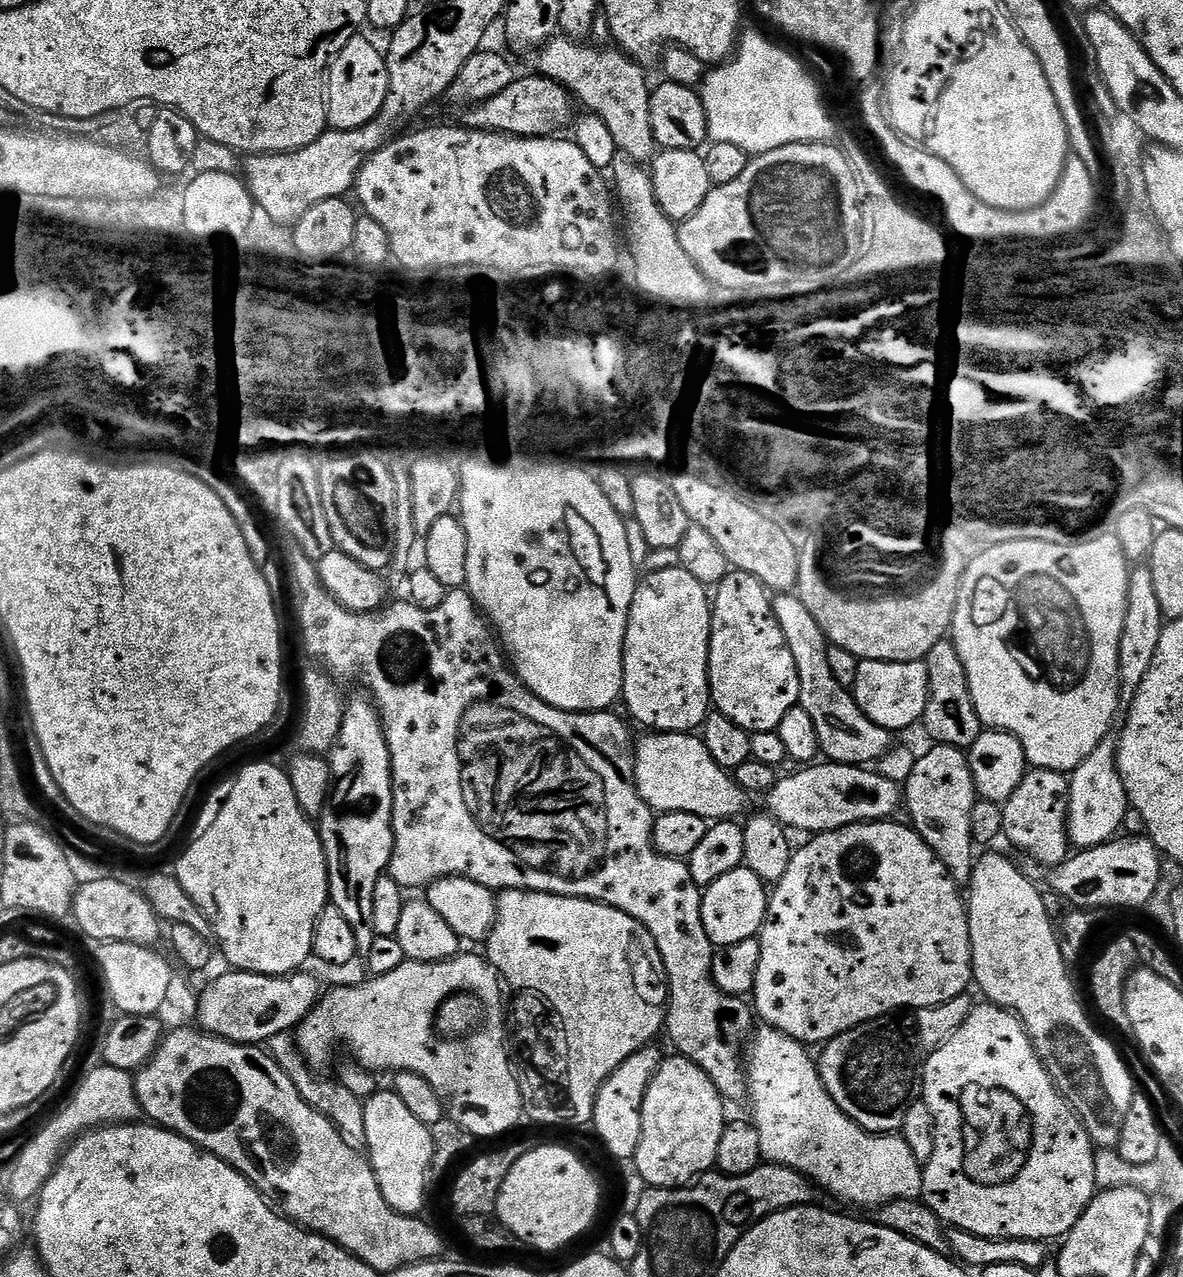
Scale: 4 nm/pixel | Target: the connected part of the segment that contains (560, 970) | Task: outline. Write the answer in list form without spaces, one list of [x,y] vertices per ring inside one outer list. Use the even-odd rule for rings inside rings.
[[[505,888],[496,897],[496,922],[492,925],[491,932],[486,937],[486,945],[488,944],[488,952],[486,951],[486,959],[493,968],[496,969],[497,973],[501,976],[503,983],[508,984],[512,988],[512,1000],[510,996],[510,1020],[516,1023],[516,1050],[514,1046],[514,1052],[520,1056],[524,1056],[525,1064],[524,1068],[528,1072],[532,1072],[536,1068],[535,1060],[544,1067],[544,1080],[548,1084],[552,1084],[556,1080],[556,1084],[560,1088],[556,1088],[552,1092],[552,1096],[547,1096],[542,1089],[536,1088],[530,1092],[530,1102],[524,1105],[524,1116],[527,1119],[537,1120],[540,1124],[585,1124],[585,1126],[591,1125],[592,1115],[594,1114],[594,1102],[596,1101],[596,1095],[601,1086],[606,1082],[606,1078],[610,1078],[610,1074],[614,1074],[614,1070],[618,1070],[618,1066],[622,1066],[622,1062],[626,1062],[626,1058],[630,1058],[630,1054],[634,1054],[638,1050],[649,1047],[653,1043],[652,1040],[656,1035],[663,1033],[666,1028],[666,1009],[668,1007],[668,975],[664,969],[664,959],[662,954],[658,950],[658,946],[654,942],[654,938],[650,932],[647,932],[640,923],[634,918],[630,918],[630,914],[626,914],[622,910],[612,908],[608,904],[600,904],[596,900],[583,900],[581,896],[555,896],[553,892],[524,892],[521,888]]]

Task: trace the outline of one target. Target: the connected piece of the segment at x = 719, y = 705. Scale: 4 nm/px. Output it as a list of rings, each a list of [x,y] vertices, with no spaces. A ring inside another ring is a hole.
[[[729,571],[714,588],[712,600],[712,637],[708,651],[708,691],[715,711],[730,722],[738,722],[747,732],[775,732],[782,718],[800,702],[798,666],[794,654],[778,626],[772,609],[773,597],[764,583],[752,573]]]

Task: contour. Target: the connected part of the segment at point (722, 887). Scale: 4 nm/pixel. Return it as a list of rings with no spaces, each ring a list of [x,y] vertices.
[[[743,866],[730,870],[730,874],[722,874],[718,882],[703,889],[700,897],[702,926],[706,930],[706,938],[710,938],[713,949],[757,939],[768,913],[769,899],[770,892],[764,880],[758,878],[754,870]]]

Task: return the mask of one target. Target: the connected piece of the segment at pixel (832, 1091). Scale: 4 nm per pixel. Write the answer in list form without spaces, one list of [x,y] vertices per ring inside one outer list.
[[[896,1014],[881,1016],[868,1024],[859,1024],[854,1030],[836,1036],[823,1045],[821,1056],[818,1056],[820,1077],[834,1102],[862,1130],[877,1134],[896,1134],[903,1129],[906,1110],[921,1095],[922,1073],[925,1057],[916,1039],[916,1025],[911,1019],[899,1020]]]

